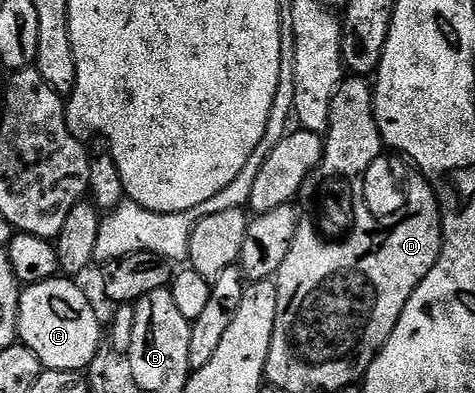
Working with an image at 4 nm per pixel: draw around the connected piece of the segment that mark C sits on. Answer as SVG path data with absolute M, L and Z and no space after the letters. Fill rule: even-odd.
M56 276L41 284L26 287L19 295L19 332L18 341L28 346L43 365L44 370L73 370L83 372L90 367L93 359L101 352L105 342L105 326L99 323L99 314L87 294L78 286L78 281L67 276Z

